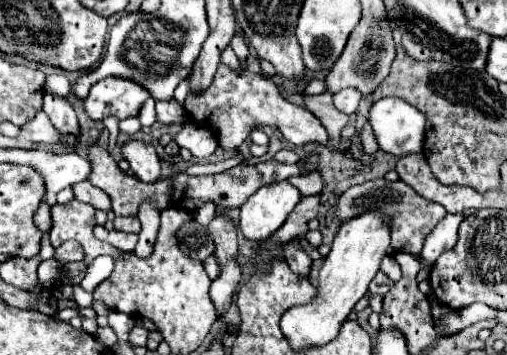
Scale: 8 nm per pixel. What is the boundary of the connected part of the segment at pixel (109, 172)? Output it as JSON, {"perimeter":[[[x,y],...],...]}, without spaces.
{"perimeter":[[[91,143],[87,145],[87,161],[91,163],[91,173],[89,173],[89,181],[103,189],[111,201],[113,201],[113,211],[115,215],[135,215],[135,211],[139,209],[139,203],[143,199],[155,199],[155,203],[159,203],[159,209],[167,209],[169,203],[167,203],[167,195],[169,195],[169,189],[171,189],[171,183],[167,179],[159,179],[157,183],[141,183],[137,177],[133,175],[125,175],[119,171],[117,163],[113,161],[113,157],[107,153],[105,147],[101,147],[99,143]]]}

